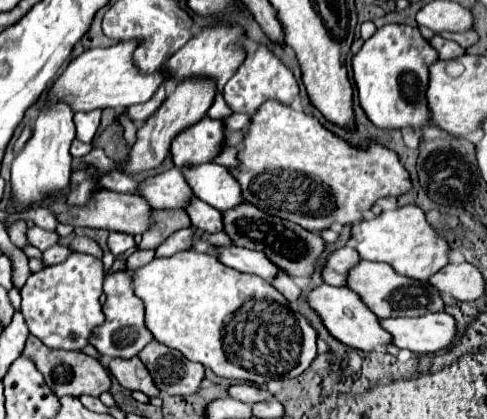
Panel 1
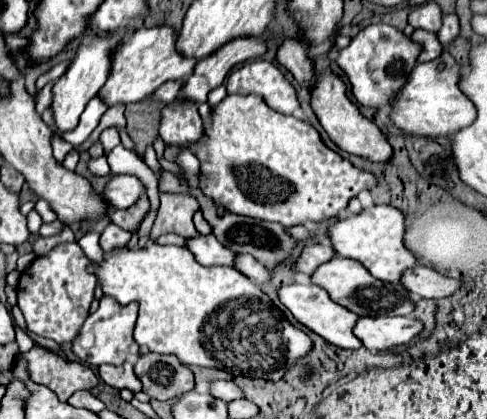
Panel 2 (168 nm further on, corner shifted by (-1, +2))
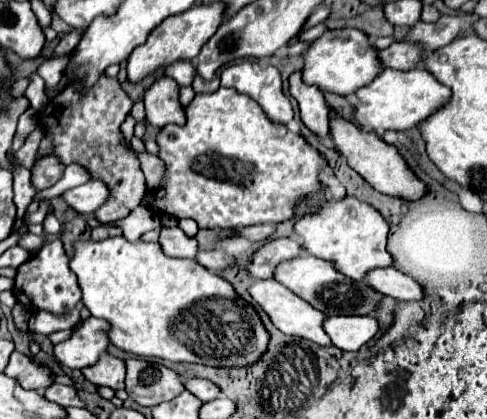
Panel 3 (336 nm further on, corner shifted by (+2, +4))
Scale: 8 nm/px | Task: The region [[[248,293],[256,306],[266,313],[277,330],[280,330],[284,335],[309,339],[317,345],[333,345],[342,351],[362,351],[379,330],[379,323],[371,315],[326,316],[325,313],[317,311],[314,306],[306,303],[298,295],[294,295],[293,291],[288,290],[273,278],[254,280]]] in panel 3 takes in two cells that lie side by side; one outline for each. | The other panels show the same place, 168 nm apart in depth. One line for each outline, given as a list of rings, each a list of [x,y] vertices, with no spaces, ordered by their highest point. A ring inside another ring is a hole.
[[[271,279],[254,280],[248,289],[250,297],[252,297],[256,306],[260,307],[270,321],[275,325],[277,330],[284,335],[301,337],[301,339],[309,339],[317,345],[330,346],[331,341],[323,331],[322,323],[325,322],[327,316],[322,311],[317,311],[314,306],[306,303],[298,295],[294,295],[293,291],[288,290],[278,281]]]
[[[371,315],[327,316],[322,323],[331,345],[342,351],[362,351],[379,330],[378,322]]]

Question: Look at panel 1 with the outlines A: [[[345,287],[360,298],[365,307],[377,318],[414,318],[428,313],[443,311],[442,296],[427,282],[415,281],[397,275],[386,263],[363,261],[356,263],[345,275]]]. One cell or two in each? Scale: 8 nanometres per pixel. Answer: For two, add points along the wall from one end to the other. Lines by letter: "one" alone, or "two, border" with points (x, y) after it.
A: one

